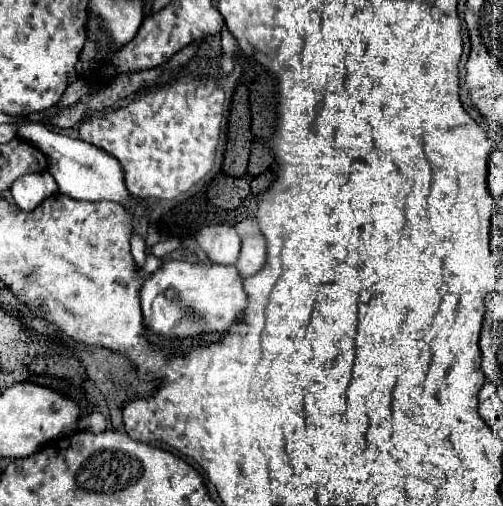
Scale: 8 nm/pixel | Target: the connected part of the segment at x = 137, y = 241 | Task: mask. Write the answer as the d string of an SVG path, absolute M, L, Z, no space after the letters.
M132 234L132 238L130 238L130 252L132 252L132 258L134 258L134 262L136 262L138 266L142 266L142 264L146 262L148 250L146 250L146 246L144 246L144 240L142 240L138 234Z

